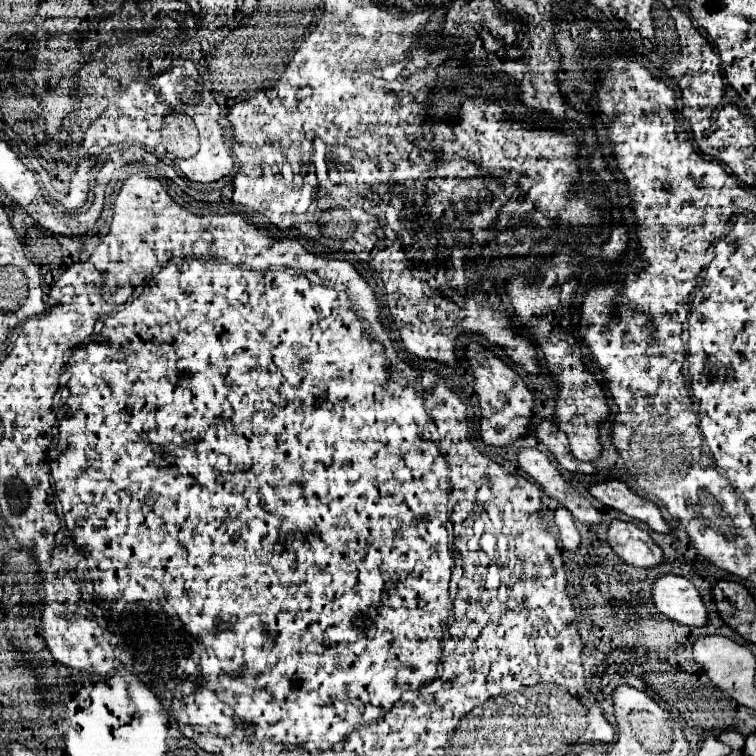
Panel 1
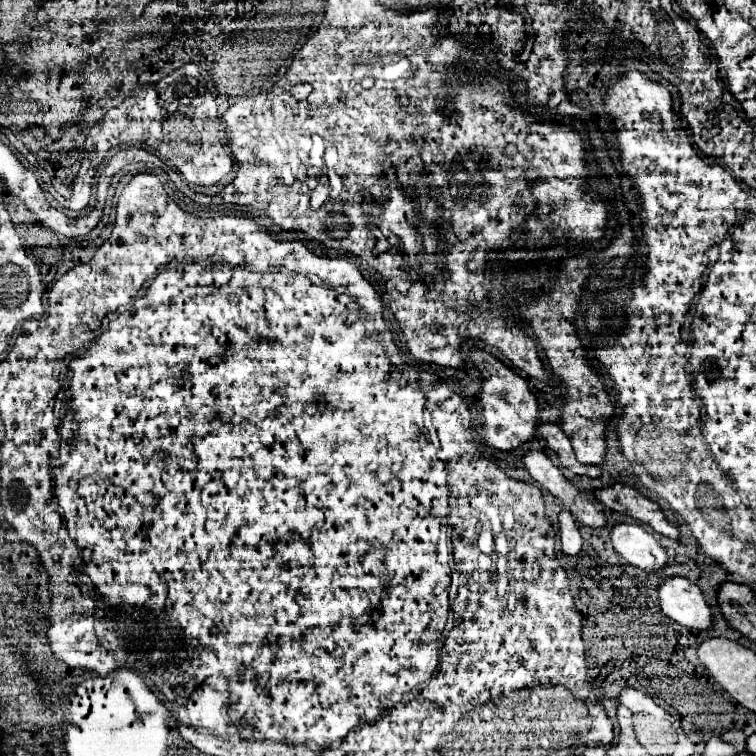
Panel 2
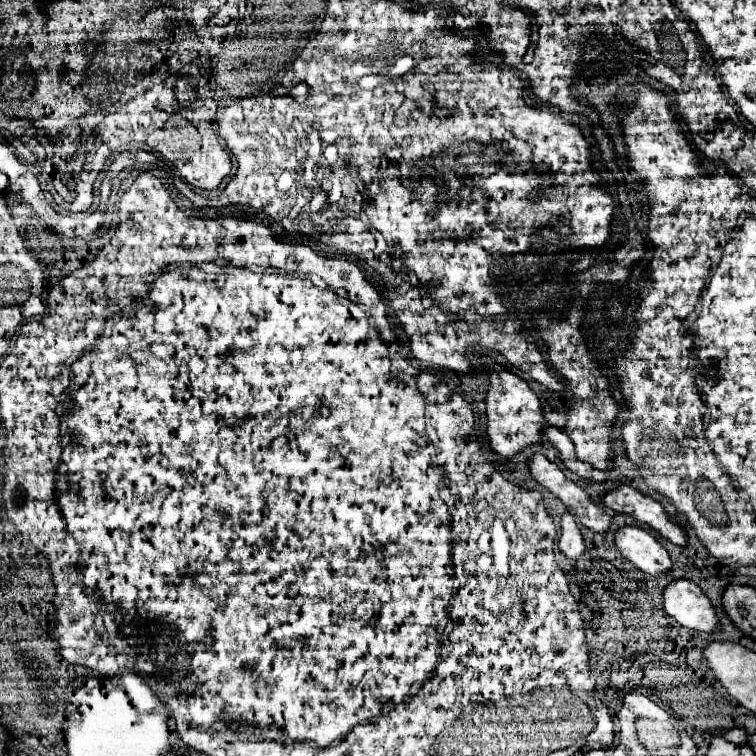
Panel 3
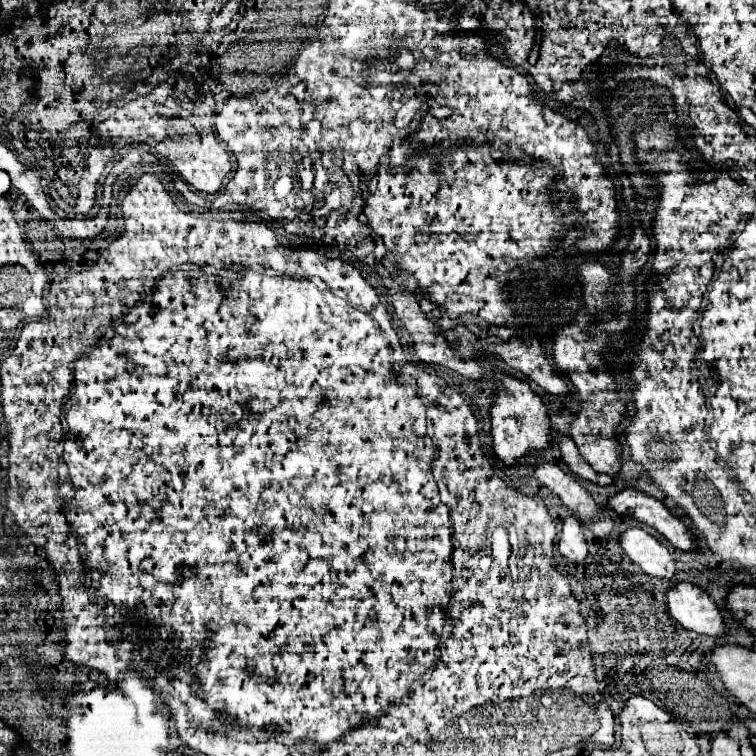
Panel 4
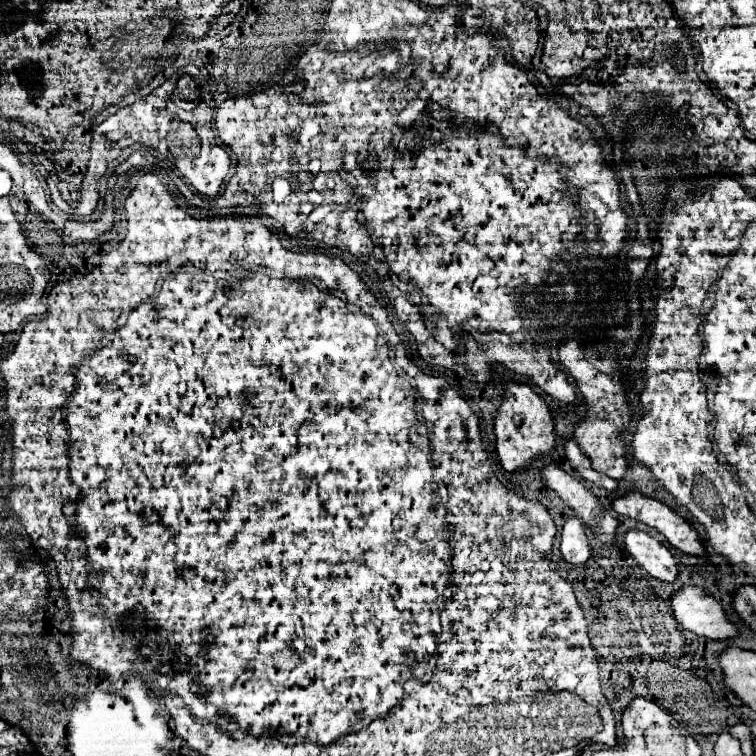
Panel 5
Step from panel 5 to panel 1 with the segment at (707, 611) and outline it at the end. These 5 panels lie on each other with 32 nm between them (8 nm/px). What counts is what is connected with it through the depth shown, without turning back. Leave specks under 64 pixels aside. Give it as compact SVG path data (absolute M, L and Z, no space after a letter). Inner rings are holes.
M662 574L652 582L652 600L660 614L666 618L688 624L688 626L704 626L706 624L706 608L702 604L700 592L694 584L676 574Z

